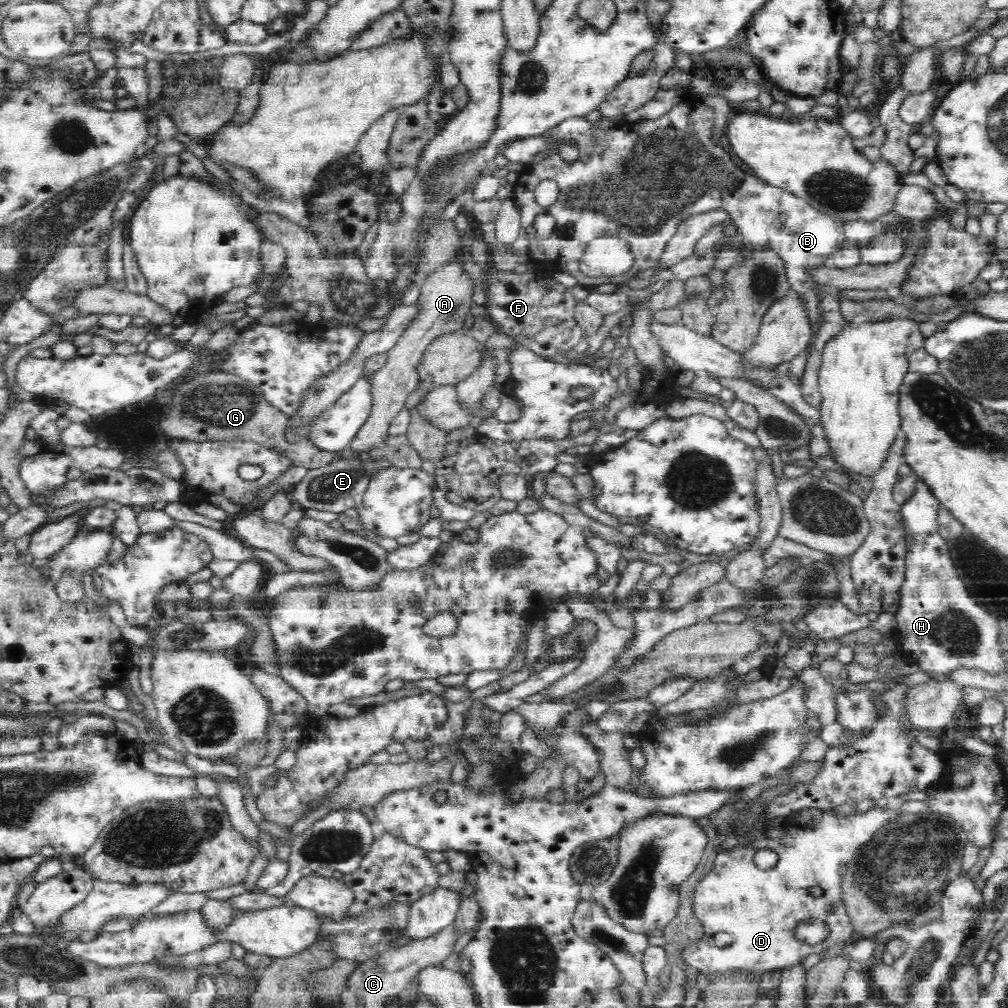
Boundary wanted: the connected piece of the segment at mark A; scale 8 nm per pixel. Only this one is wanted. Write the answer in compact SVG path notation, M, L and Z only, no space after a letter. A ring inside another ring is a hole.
M458 258L444 264L440 269L426 276L421 284L420 303L424 305L422 314L406 328L398 342L387 352L387 361L379 370L368 377L371 414L362 426L357 440L350 446L353 451L370 451L370 449L386 440L386 432L392 420L405 409L406 400L419 385L417 368L422 353L437 337L463 327L465 316L472 306L471 279L465 276L462 263Z

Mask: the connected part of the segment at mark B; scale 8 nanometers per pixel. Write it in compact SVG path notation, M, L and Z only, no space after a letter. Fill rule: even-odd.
M689 97L689 101L684 101L672 108L672 110L657 119L648 119L642 121L627 121L622 122L619 125L614 125L612 127L602 127L602 125L598 125L598 122L591 122L587 120L585 117L572 117L562 122L547 128L542 134L541 137L544 139L546 143L546 148L544 150L544 159L538 163L532 163L529 166L525 167L523 171L521 171L518 180L513 184L512 190L512 201L516 206L518 206L518 213L520 213L520 228L522 228L522 234L524 234L524 238L526 238L526 244L528 244L528 250L526 250L526 254L528 260L531 265L537 264L552 264L552 270L556 271L566 271L572 273L578 281L578 284L582 287L595 287L600 286L606 283L606 275L602 276L586 276L580 272L578 263L584 258L584 254L586 254L586 250L588 250L588 246L596 240L596 238L602 238L602 236L613 236L622 242L625 242L625 245L628 247L630 256L632 257L633 263L632 266L626 271L626 276L628 278L632 278L639 270L648 268L649 266L655 265L660 263L660 258L662 258L662 254L666 252L666 248L668 248L668 244L670 244L670 240L676 236L676 232L678 232L678 228L680 228L680 224L684 222L684 220L688 220L695 216L696 214L706 212L706 210L712 210L712 208L724 208L730 217L730 221L732 221L735 225L738 225L740 231L742 231L742 235L746 237L746 241L750 241L752 243L752 247L754 249L765 247L766 245L772 247L774 251L780 253L782 255L782 259L786 261L786 268L788 272L788 280L791 284L791 294L795 296L801 302L801 306L803 306L803 310L807 314L807 322L809 322L810 330L811 330L811 339L806 348L800 353L794 360L791 360L784 368L775 372L773 377L768 377L765 380L765 393L766 395L770 395L774 401L778 401L784 409L788 409L790 413L796 415L800 421L804 422L804 427L806 427L806 431L810 433L810 440L808 440L808 448L810 449L811 455L814 456L824 456L828 455L828 447L826 447L826 441L824 441L824 433L822 433L822 427L820 427L820 412L819 410L808 404L808 402L804 399L804 393L802 392L802 384L803 384L803 376L806 370L806 366L808 366L808 356L810 356L810 350L812 350L814 346L814 340L816 340L816 336L820 336L820 332L822 332L822 328L824 328L824 324L826 324L826 319L824 319L824 309L822 309L822 298L824 295L820 294L820 281L816 281L814 279L814 270L820 270L820 268L824 268L826 266L826 260L830 258L830 256L834 255L834 252L838 252L841 248L848 246L848 244L854 244L858 249L866 247L872 240L878 240L878 238L882 238L882 236L886 236L886 234L898 234L900 236L907 235L907 233L912 231L912 219L902 214L897 214L896 212L890 212L885 216L877 218L876 220L870 222L864 222L862 220L856 222L840 222L835 221L830 215L822 215L821 213L815 212L814 209L810 209L810 205L807 204L805 200L801 198L796 198L793 194L782 190L781 188L776 188L771 184L768 184L765 180L762 180L758 177L753 176L752 174L748 174L745 171L742 171L742 168L736 164L736 162L730 162L732 160L732 156L724 150L724 146L720 144L720 140L718 138L714 138L712 134L714 134L714 126L716 126L716 118L714 118L714 110L712 107L705 105L702 103L702 100L694 99L693 97ZM564 144L571 144L575 146L579 150L580 160L575 162L574 164L566 164L565 162L561 161L559 157L560 148L564 146ZM542 180L554 180L558 185L558 196L556 198L555 203L550 204L550 206L540 206L537 201L533 199L533 191L535 187L542 182ZM538 216L552 216L554 218L554 222L556 225L552 231L552 233L547 238L542 238L542 236L538 236L536 233L536 220L538 220Z

